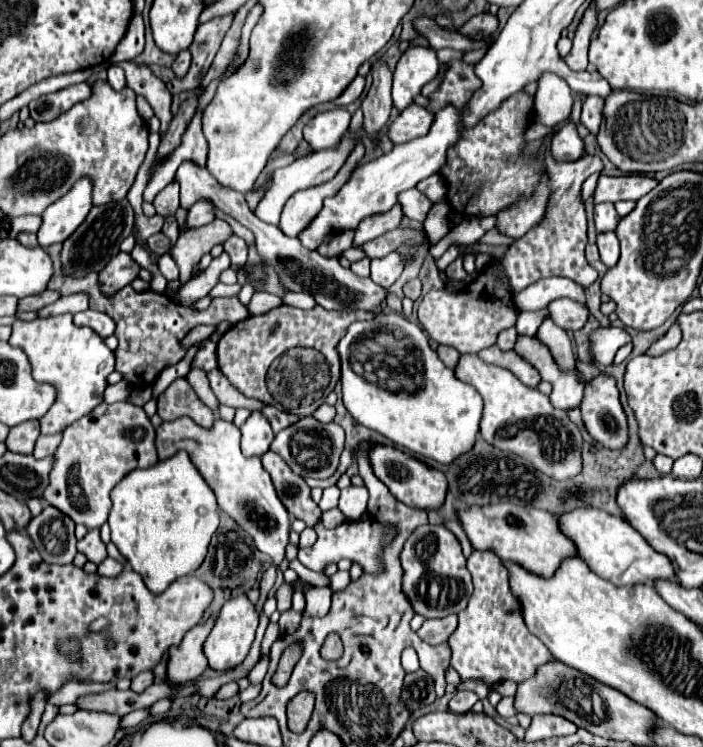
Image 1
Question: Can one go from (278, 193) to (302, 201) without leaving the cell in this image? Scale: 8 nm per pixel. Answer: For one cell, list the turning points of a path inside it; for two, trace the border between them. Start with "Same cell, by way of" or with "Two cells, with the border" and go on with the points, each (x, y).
Two cells, with the border (278, 226), (281, 221), (281, 212), (284, 205), (295, 192), (331, 181), (334, 179), (335, 174), (344, 166)

